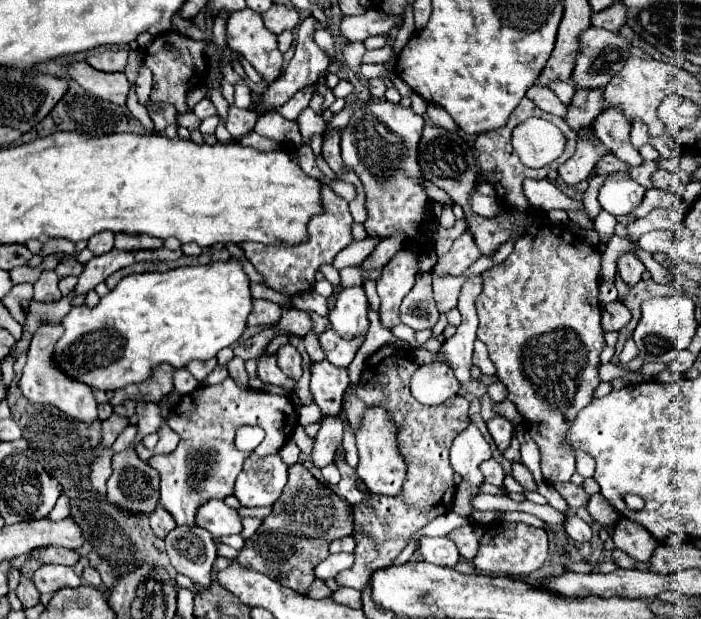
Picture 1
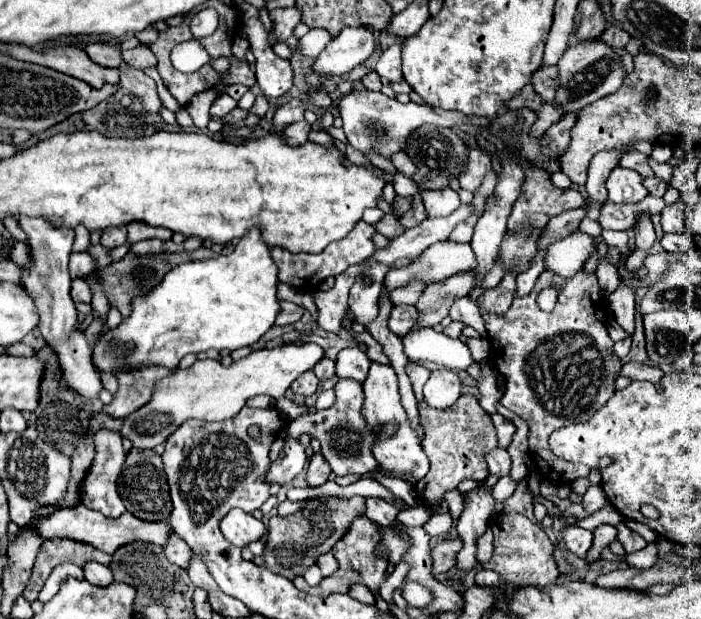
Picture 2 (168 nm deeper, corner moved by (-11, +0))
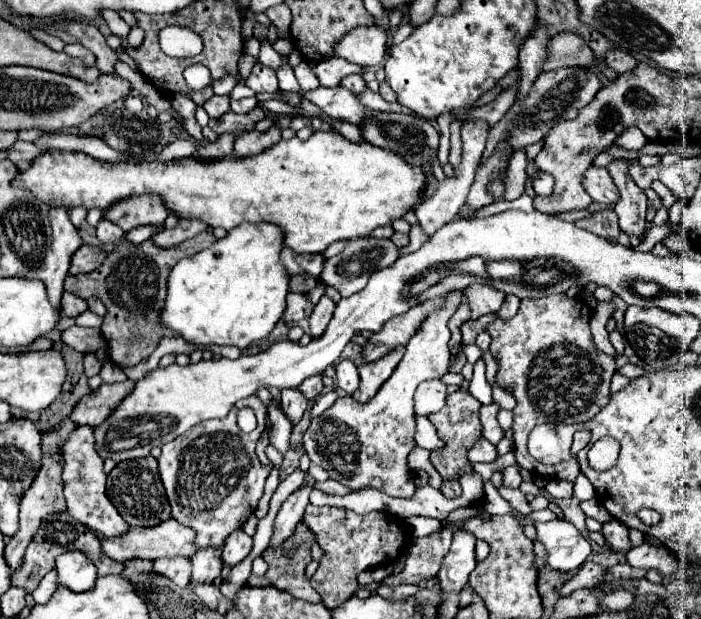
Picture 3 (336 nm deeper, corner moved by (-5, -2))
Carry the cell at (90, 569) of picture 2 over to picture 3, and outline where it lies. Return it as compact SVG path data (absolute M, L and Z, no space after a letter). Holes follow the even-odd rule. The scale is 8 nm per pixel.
M69 551L69 553L63 553L61 557L57 557L55 569L57 569L59 585L65 585L67 589L71 589L75 593L93 589L95 579L97 579L95 565L77 551Z

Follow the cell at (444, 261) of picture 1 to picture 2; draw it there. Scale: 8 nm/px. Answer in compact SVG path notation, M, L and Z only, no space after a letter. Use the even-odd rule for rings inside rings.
M459 271L459 275L451 275L451 279L443 279L443 283L431 283L415 303L419 309L419 327L433 327L441 323L449 315L449 307L453 299L465 297L475 281L475 271Z

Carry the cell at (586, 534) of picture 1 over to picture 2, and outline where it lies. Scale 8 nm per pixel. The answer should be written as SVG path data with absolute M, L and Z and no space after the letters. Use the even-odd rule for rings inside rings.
M569 525L563 529L563 543L565 543L565 549L573 551L579 557L585 557L587 549L593 543L593 533L587 529L579 529L575 525Z

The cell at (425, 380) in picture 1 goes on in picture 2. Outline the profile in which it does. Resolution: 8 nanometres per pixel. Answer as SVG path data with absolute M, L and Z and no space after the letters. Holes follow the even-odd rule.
M435 369L431 371L425 387L423 399L435 409L447 409L461 397L461 379L455 371Z

